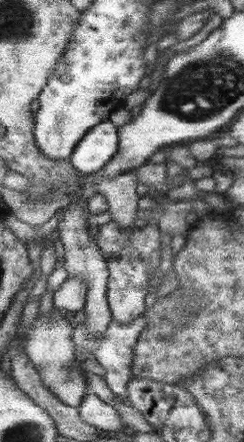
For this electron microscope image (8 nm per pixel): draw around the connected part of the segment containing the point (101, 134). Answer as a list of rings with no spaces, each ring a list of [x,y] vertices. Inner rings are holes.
[[[111,119],[91,129],[88,136],[78,144],[71,157],[73,165],[84,174],[104,171],[120,151],[118,126]]]

